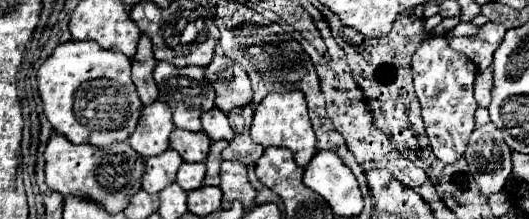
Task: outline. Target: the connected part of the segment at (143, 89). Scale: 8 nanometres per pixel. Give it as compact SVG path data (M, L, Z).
M141 35L139 39L139 45L137 45L137 53L131 61L133 65L133 83L137 87L137 93L143 101L143 105L149 105L157 99L159 91L157 91L157 85L155 85L155 79L153 79L153 69L157 65L157 59L153 57L153 49L151 49L151 41L149 37Z

